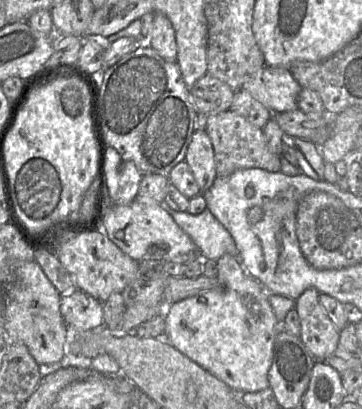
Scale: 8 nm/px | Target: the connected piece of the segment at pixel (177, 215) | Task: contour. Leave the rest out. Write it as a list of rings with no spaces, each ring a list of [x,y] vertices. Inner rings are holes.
[[[161,204],[179,227],[197,246],[201,258],[217,261],[224,254],[238,257],[238,249],[228,230],[213,216],[208,208],[201,214],[180,212]]]

